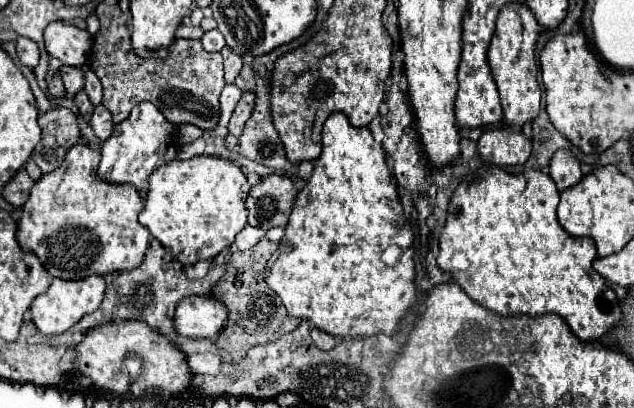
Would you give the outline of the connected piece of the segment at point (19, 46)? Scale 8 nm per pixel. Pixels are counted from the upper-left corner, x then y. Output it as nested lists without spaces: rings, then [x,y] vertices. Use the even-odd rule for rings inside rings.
[[[18,37],[16,39],[16,53],[18,53],[18,59],[20,59],[22,65],[28,65],[28,67],[36,67],[38,65],[40,53],[38,53],[38,45],[32,39]]]

